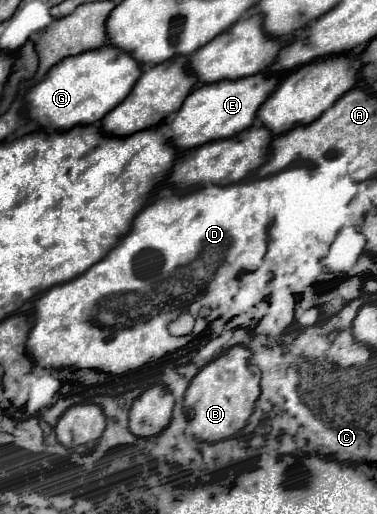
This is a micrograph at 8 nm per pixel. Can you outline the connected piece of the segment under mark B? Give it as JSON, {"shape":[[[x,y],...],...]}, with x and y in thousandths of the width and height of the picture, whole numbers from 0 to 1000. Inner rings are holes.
{"shape":[[[626,671],[615,679],[605,679],[594,691],[584,691],[578,698],[568,698],[562,706],[552,706],[504,745],[504,753],[493,757],[493,772],[488,772],[488,792],[504,804],[504,839],[515,846],[515,854],[525,858],[546,858],[546,862],[573,862],[573,858],[594,858],[615,846],[626,846],[658,819],[658,811],[674,800],[674,784],[690,772],[690,718],[668,706],[668,687],[663,679]]]}

